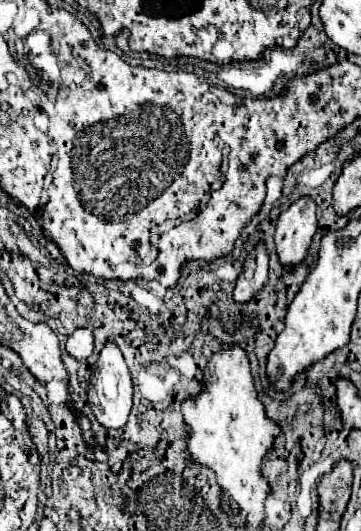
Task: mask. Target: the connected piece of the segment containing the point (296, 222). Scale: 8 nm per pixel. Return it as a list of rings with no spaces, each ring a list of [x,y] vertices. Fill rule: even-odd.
[[[303,195],[281,211],[275,231],[275,245],[283,267],[293,267],[307,257],[311,239],[317,233],[315,209],[315,201]]]

